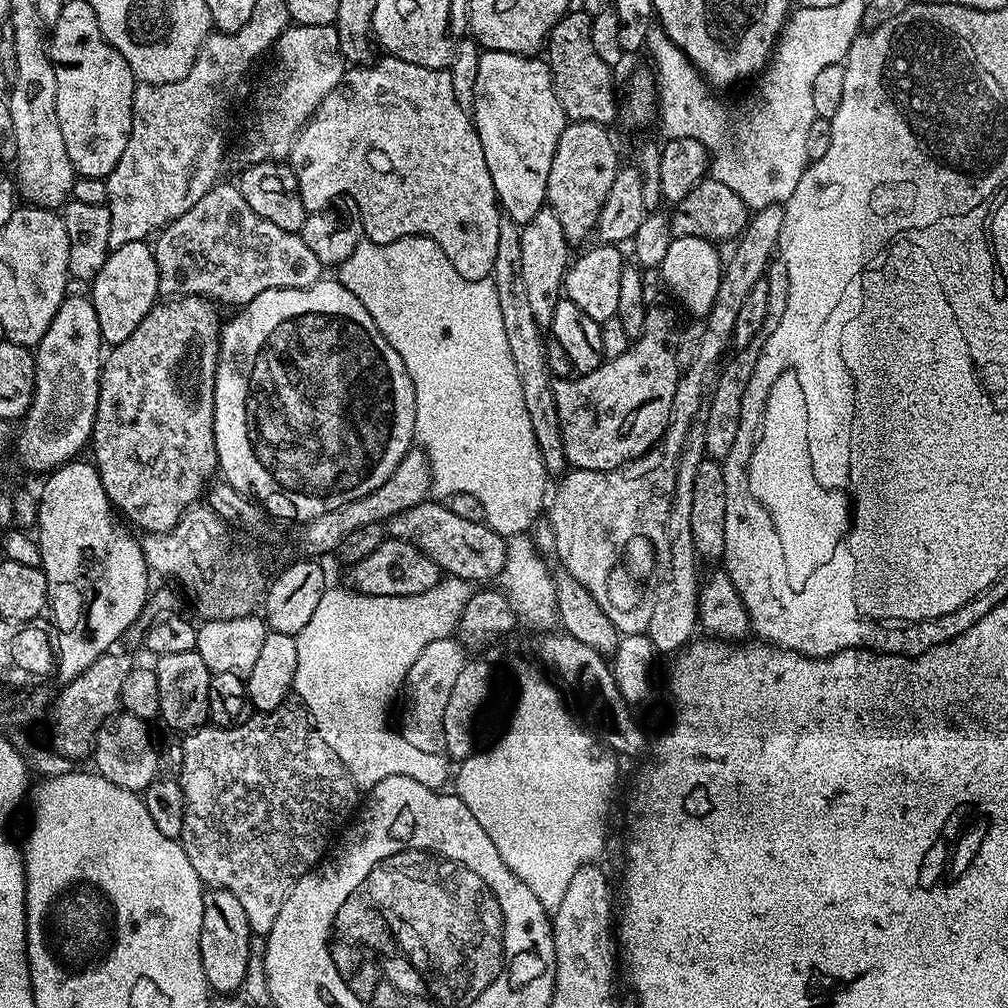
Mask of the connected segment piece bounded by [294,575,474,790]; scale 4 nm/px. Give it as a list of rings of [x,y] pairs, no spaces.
[[[445,575],[430,590],[413,596],[361,596],[359,592],[341,588],[329,587],[322,594],[314,609],[314,618],[295,635],[294,692],[300,695],[299,703],[307,709],[323,741],[338,754],[357,789],[367,790],[384,778],[398,776],[414,778],[427,788],[439,789],[445,785],[446,756],[429,754],[411,745],[393,721],[391,724],[390,712],[418,654],[430,646],[430,642],[447,640],[457,631],[462,610],[466,602],[473,599],[473,585],[457,576]]]

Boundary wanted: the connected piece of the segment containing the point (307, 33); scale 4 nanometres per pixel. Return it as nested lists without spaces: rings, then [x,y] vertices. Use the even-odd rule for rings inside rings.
[[[293,23],[280,35],[280,39],[274,45],[274,56],[276,52],[276,69],[268,80],[268,89],[264,92],[260,104],[264,112],[256,116],[256,145],[252,148],[253,161],[278,160],[283,161],[292,151],[292,143],[308,119],[318,110],[318,106],[344,79],[346,61],[342,50],[338,46],[338,34],[335,23],[323,24],[322,26],[310,26],[309,24]]]

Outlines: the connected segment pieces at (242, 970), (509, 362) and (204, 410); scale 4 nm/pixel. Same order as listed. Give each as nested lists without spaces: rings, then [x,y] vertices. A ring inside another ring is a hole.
[[[209,887],[202,898],[200,953],[202,954],[202,970],[208,979],[208,987],[218,994],[236,994],[248,976],[248,963],[252,960],[252,943],[254,937],[250,930],[250,922],[246,918],[246,910],[242,910],[242,902],[230,894],[225,888]]]
[[[407,236],[389,244],[375,244],[373,240],[361,239],[360,245],[338,266],[338,279],[341,286],[350,290],[362,306],[366,306],[366,314],[374,318],[374,326],[398,350],[402,362],[412,379],[414,394],[416,395],[416,434],[415,443],[428,455],[430,470],[432,471],[432,492],[440,498],[449,498],[458,492],[467,492],[484,506],[485,523],[503,536],[517,535],[519,532],[529,531],[537,521],[537,514],[543,509],[546,500],[546,482],[548,475],[542,466],[541,454],[534,439],[533,426],[526,411],[526,402],[523,401],[522,382],[518,382],[518,370],[514,370],[514,358],[510,358],[510,345],[506,342],[506,330],[502,327],[502,310],[498,307],[498,290],[493,286],[491,279],[467,280],[454,270],[450,258],[429,236]]]
[[[182,296],[158,302],[146,314],[146,318],[142,318],[142,322],[138,322],[134,334],[130,334],[130,338],[126,338],[126,342],[115,345],[109,351],[112,353],[109,356],[107,353],[102,360],[100,397],[98,398],[96,417],[90,437],[90,452],[92,448],[93,456],[91,459],[94,461],[96,469],[100,471],[102,486],[106,490],[108,501],[111,502],[113,509],[118,510],[119,515],[129,525],[137,524],[142,530],[141,533],[144,534],[171,530],[183,518],[184,513],[199,501],[196,499],[199,496],[201,499],[205,495],[206,489],[213,479],[211,476],[217,475],[218,472],[216,443],[214,442],[214,382],[216,381],[216,367],[220,357],[222,319],[220,320],[219,314],[216,313],[216,308],[217,305],[213,301],[202,296]]]

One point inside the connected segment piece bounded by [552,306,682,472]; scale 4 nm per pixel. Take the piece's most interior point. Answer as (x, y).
(613, 415)

